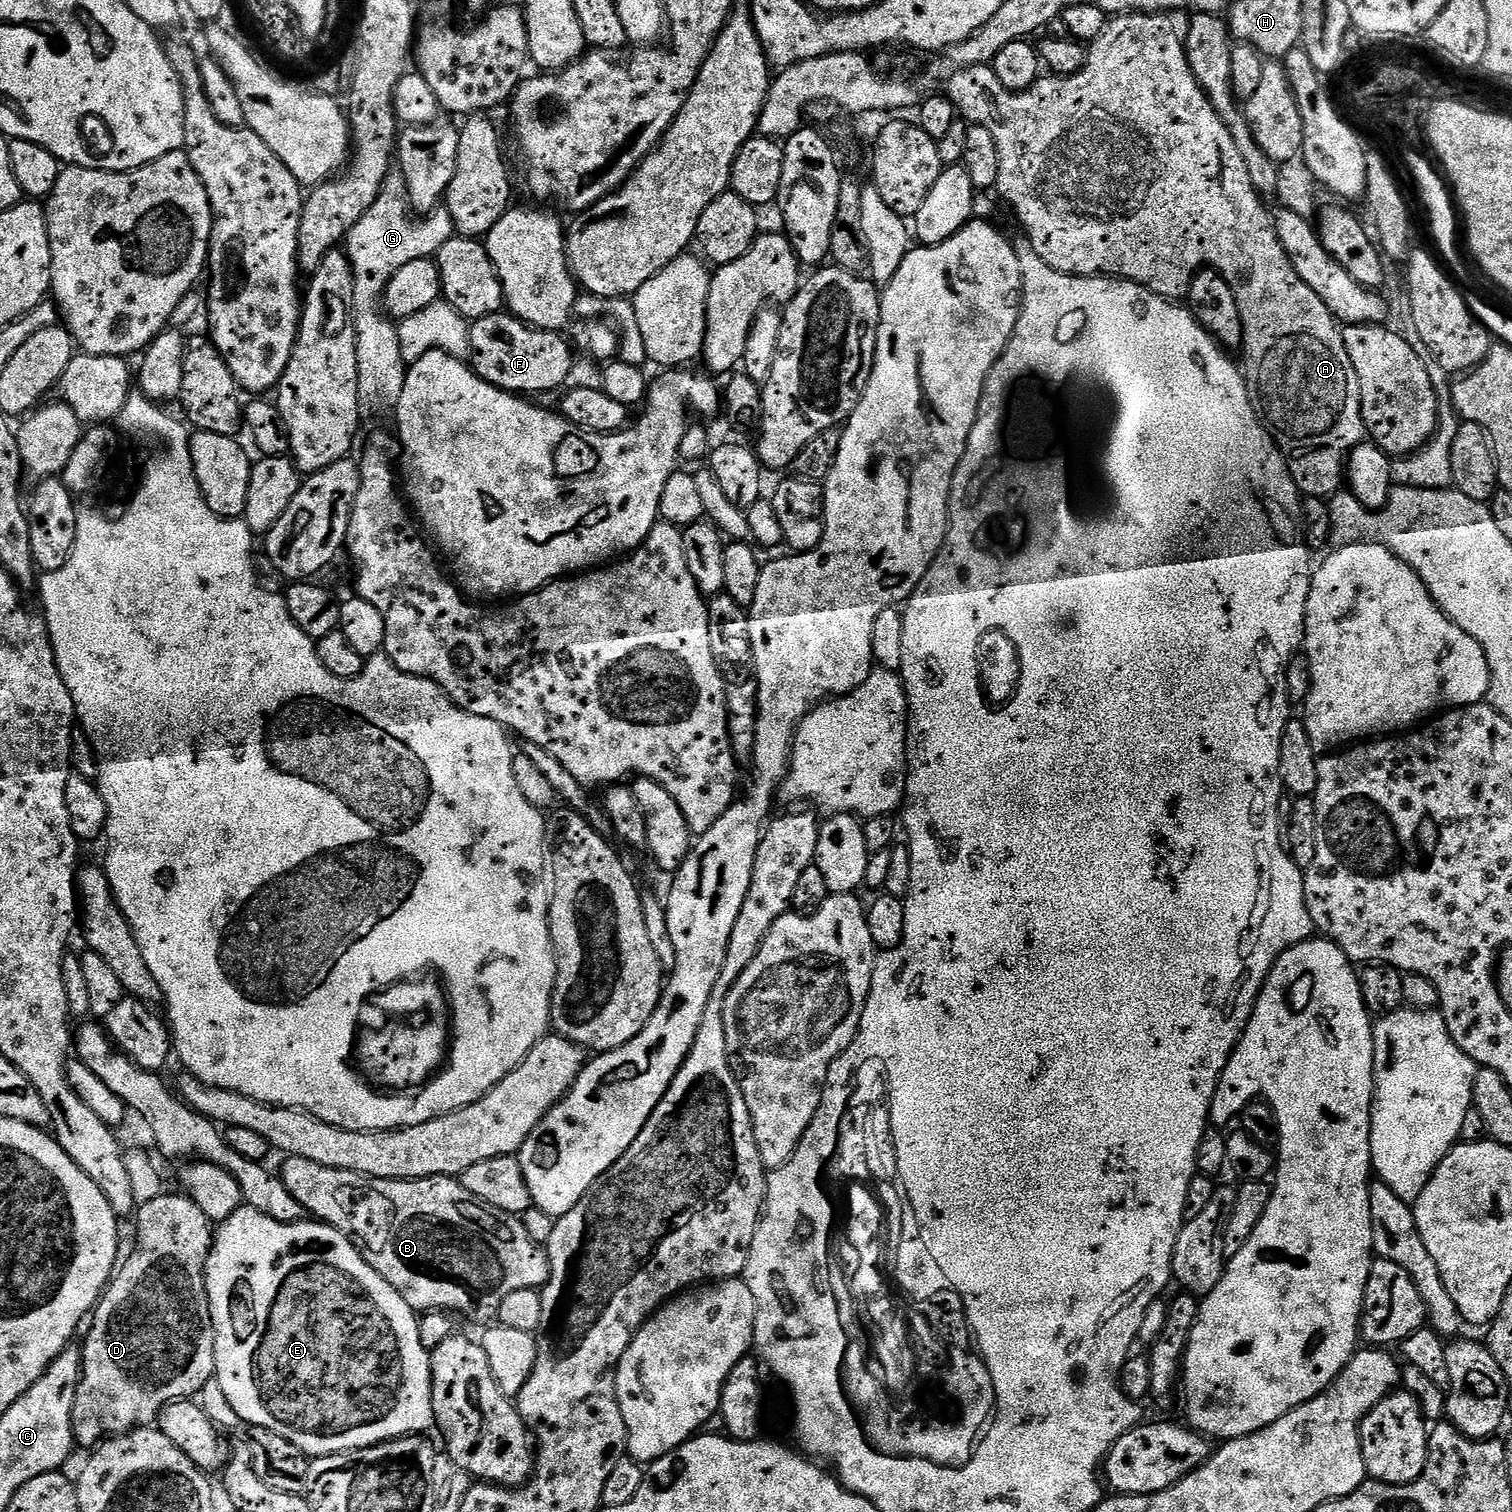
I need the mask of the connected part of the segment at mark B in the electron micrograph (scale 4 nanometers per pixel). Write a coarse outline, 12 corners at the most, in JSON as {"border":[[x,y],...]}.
{"border":[[289,1156],[280,1180],[404,1301],[484,1326],[543,1289],[523,1219],[459,1179]]}

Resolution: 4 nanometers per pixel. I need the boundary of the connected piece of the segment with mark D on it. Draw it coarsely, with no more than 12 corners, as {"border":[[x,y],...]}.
{"border":[[137,1207],[91,1313],[77,1445],[155,1425],[215,1377],[214,1224]]}

